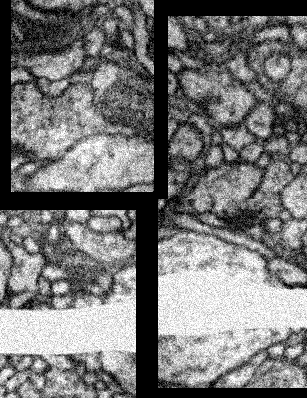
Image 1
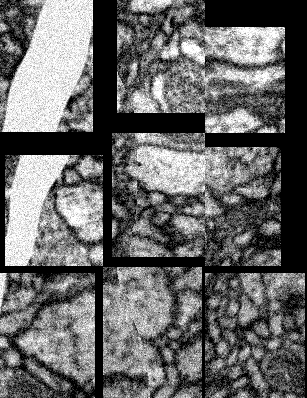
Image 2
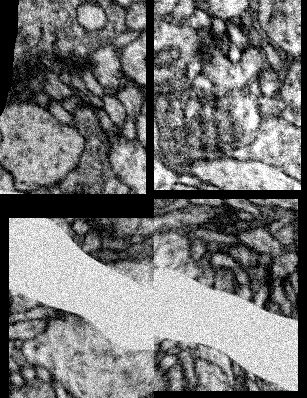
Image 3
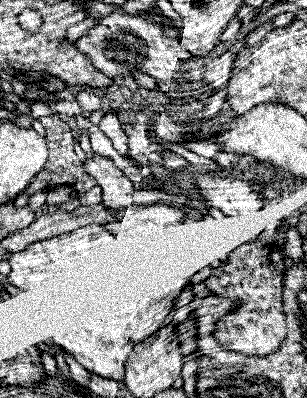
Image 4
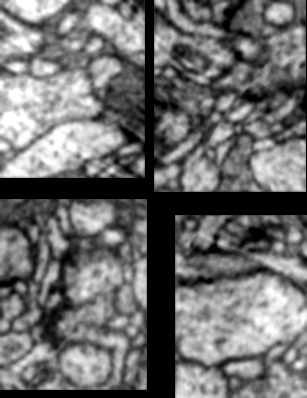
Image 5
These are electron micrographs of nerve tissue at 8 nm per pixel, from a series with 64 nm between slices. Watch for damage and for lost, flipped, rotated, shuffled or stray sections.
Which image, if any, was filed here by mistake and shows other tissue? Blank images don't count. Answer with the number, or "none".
none

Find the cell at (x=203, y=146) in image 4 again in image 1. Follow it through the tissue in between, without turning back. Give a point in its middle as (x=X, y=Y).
(x=222, y=189)

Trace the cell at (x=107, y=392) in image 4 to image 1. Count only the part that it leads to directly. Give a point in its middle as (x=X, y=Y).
(x=235, y=380)

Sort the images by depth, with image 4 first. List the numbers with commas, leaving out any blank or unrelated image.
4, 5, 3, 1, 2

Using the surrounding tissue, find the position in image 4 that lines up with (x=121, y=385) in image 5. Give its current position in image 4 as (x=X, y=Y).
(x=203, y=349)

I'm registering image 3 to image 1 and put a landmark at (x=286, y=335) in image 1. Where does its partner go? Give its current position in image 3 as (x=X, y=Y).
(x=26, y=352)

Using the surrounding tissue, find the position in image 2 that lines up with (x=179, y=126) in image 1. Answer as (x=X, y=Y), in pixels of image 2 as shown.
(x=148, y=94)

